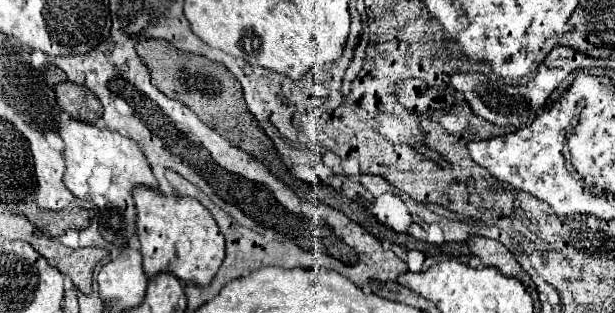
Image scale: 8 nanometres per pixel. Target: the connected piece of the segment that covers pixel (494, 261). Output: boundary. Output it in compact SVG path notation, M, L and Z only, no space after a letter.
M477 235L469 237L469 239L467 239L467 245L469 245L469 251L471 251L473 255L477 255L483 265L487 265L487 267L497 267L503 275L509 275L509 277L519 279L519 281L525 285L525 289L527 289L531 295L535 295L535 285L533 285L531 277L523 271L523 267L515 261L515 257L511 255L511 251L509 251L505 245L501 245L501 243L495 241L495 239L477 237Z

